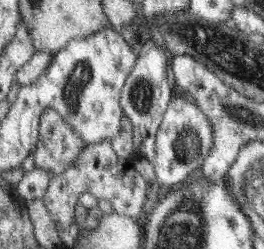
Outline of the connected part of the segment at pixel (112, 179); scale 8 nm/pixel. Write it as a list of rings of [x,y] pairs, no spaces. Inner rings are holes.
[[[111,139],[87,144],[79,153],[65,173],[54,177],[43,197],[44,204],[53,216],[59,233],[63,230],[77,231],[75,206],[79,203],[80,194],[91,193],[96,199],[111,202],[113,211],[138,220],[142,215],[148,193],[148,182],[142,178],[133,165],[117,158]]]

